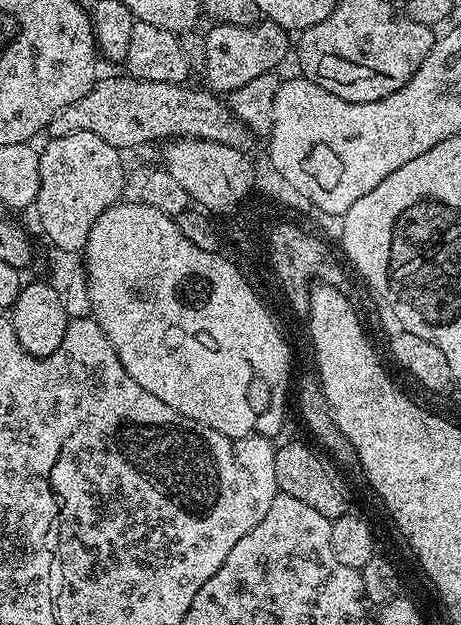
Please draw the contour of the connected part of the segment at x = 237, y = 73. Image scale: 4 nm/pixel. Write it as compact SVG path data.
M260 21L254 27L241 27L240 25L228 25L219 23L211 26L211 31L205 32L206 36L206 69L204 78L205 86L219 97L229 96L230 92L240 89L240 85L248 85L256 77L264 77L269 71L277 72L278 66L286 59L286 54L291 54L291 36L280 25L269 21Z

